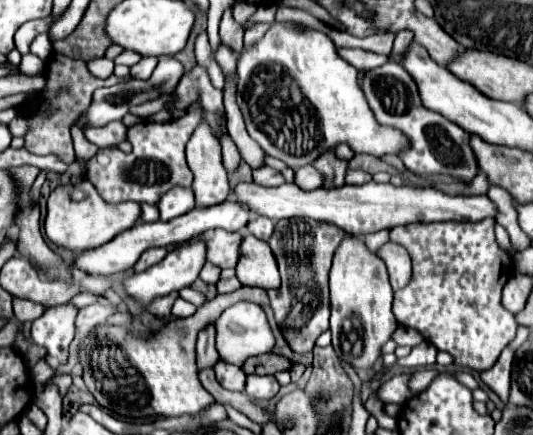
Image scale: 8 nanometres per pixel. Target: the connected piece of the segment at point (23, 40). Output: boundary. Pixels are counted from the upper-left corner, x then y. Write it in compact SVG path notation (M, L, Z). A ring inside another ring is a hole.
M46 17L46 19L38 19L38 21L26 21L26 25L22 25L18 31L16 31L16 49L26 55L28 53L28 47L32 43L32 39L38 35L38 31L48 31L48 25L52 25L54 21L58 21L60 17Z

